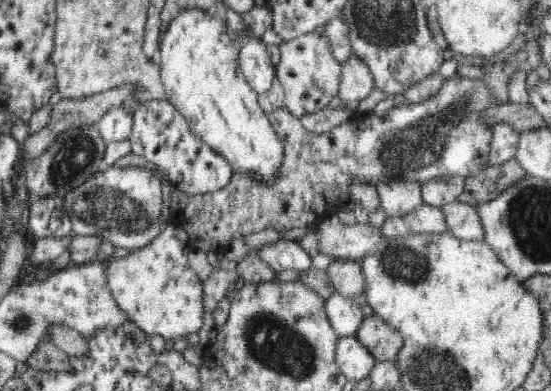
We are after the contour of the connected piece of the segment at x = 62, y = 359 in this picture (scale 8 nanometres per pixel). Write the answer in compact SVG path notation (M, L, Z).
M45 334L45 338L39 342L35 352L26 360L25 368L32 368L36 373L40 371L72 373L74 371L70 364L70 355L53 344L50 334Z

